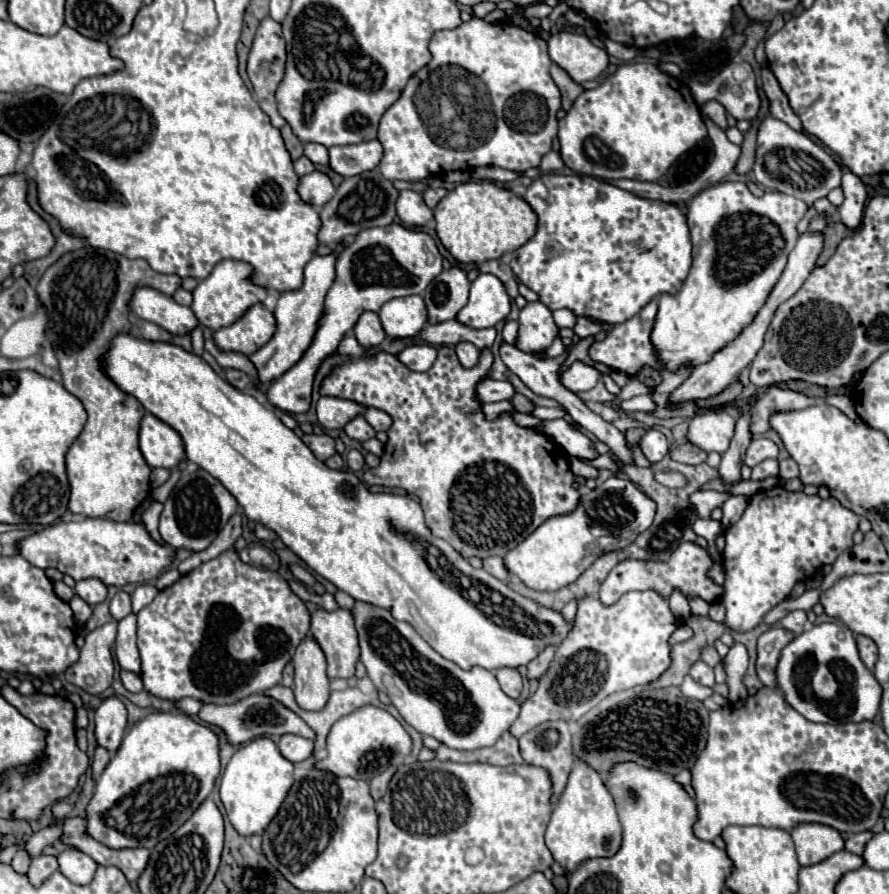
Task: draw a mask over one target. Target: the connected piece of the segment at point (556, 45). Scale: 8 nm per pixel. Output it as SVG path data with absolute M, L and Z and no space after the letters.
M561 31L549 39L549 57L569 73L575 83L595 79L609 65L605 49L593 45L585 35Z

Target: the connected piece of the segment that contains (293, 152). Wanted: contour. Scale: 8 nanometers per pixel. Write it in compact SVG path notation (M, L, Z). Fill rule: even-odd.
M289 125L281 127L281 137L285 141L285 147L287 147L289 155L291 155L291 161L297 161L303 155L303 143L293 135L293 131L291 131Z

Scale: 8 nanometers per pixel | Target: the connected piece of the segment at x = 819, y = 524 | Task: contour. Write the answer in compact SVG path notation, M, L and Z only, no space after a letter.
M777 485L773 487L771 491L759 491L755 493L751 499L749 499L749 505L743 513L743 517L725 531L725 551L723 551L723 567L725 567L725 585L723 585L723 603L727 607L727 617L725 617L725 623L727 627L735 629L735 631L749 631L753 629L755 625L761 623L763 615L767 611L771 611L775 605L779 605L781 601L785 601L793 589L795 583L799 581L807 581L811 579L813 575L817 575L825 565L833 565L835 559L845 551L845 549L851 549L853 547L853 533L859 529L859 517L853 515L853 511L849 511L847 507L841 507L841 503L835 499L835 497L829 497L829 499L821 499L819 495L805 495L803 491L787 491L785 487Z

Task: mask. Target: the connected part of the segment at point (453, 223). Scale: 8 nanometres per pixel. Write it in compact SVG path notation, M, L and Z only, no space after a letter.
M487 181L457 185L445 199L441 199L441 203L437 203L433 213L439 241L461 265L479 265L483 261L499 259L501 255L525 245L537 229L537 215L533 215L523 199Z

